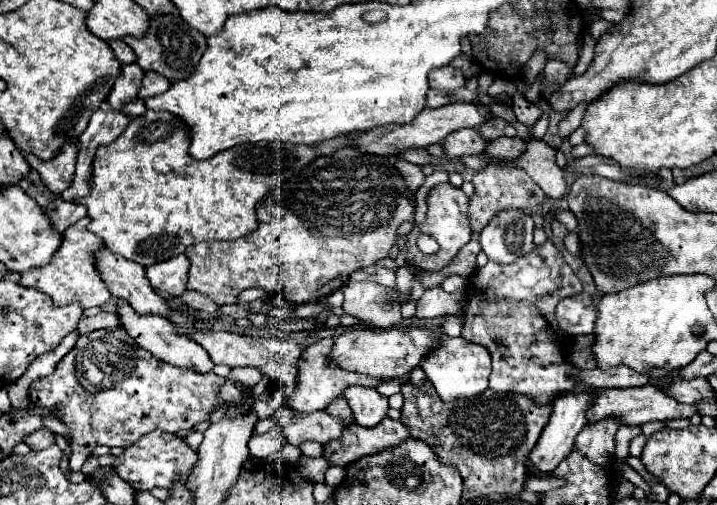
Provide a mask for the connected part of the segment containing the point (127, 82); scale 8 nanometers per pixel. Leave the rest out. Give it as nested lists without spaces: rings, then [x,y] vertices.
[[[136,62],[132,64],[122,64],[120,66],[120,76],[114,82],[114,88],[110,92],[110,96],[106,98],[114,108],[122,108],[126,102],[136,100],[138,96],[138,88],[142,82],[142,68],[138,68]]]

